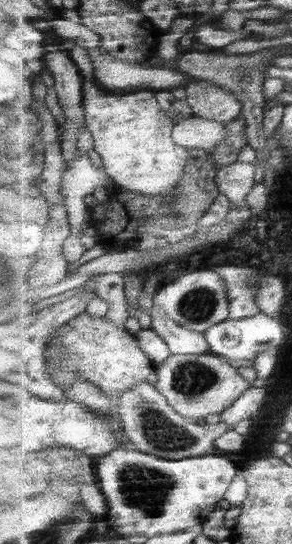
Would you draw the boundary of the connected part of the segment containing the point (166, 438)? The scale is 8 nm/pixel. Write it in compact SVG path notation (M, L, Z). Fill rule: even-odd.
M147 381L128 391L118 403L117 411L122 416L125 432L134 448L158 458L182 460L216 454L216 440L234 430L234 427L223 423L202 426L192 422L169 404L169 399L156 385Z

